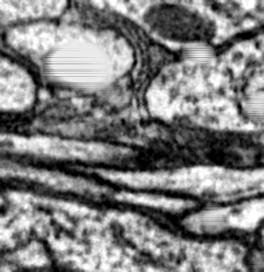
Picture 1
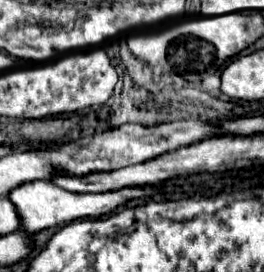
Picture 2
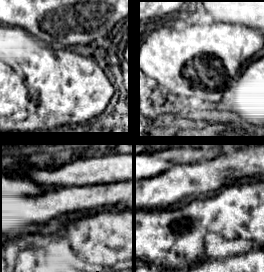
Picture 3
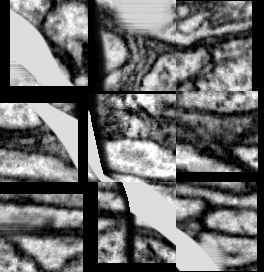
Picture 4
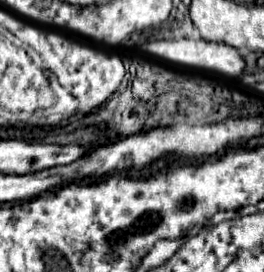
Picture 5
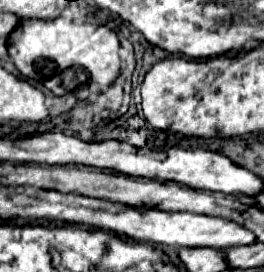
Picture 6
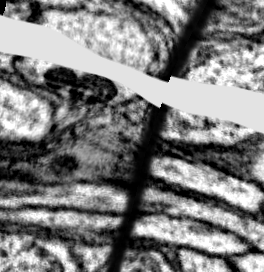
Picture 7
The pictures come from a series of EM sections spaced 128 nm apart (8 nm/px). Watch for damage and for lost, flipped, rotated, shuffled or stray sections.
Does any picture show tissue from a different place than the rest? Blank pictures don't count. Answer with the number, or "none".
none

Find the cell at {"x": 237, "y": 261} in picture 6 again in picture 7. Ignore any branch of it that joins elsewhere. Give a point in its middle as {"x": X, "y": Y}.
{"x": 257, "y": 264}

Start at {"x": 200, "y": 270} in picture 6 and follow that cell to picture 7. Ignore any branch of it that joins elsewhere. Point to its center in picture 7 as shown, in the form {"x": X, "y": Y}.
{"x": 198, "y": 269}

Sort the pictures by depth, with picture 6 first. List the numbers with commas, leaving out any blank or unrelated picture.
6, 7, 4, 2, 1, 3, 5

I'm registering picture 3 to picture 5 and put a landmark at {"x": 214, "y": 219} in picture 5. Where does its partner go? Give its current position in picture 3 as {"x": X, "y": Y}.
{"x": 215, "y": 239}

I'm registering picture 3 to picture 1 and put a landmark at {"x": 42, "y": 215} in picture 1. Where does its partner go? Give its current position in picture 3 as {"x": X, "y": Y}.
{"x": 225, "y": 224}

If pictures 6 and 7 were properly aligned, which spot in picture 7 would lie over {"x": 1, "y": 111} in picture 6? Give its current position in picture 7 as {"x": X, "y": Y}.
{"x": 6, "y": 132}

